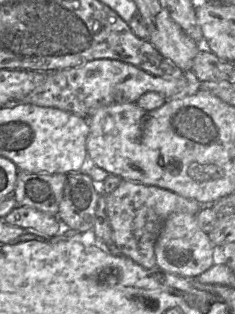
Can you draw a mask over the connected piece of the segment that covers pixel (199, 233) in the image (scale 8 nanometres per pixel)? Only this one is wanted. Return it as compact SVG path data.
M172 213L168 216L155 244L155 256L157 267L188 279L195 279L218 261L215 246L208 234L199 228L196 215L188 213Z

